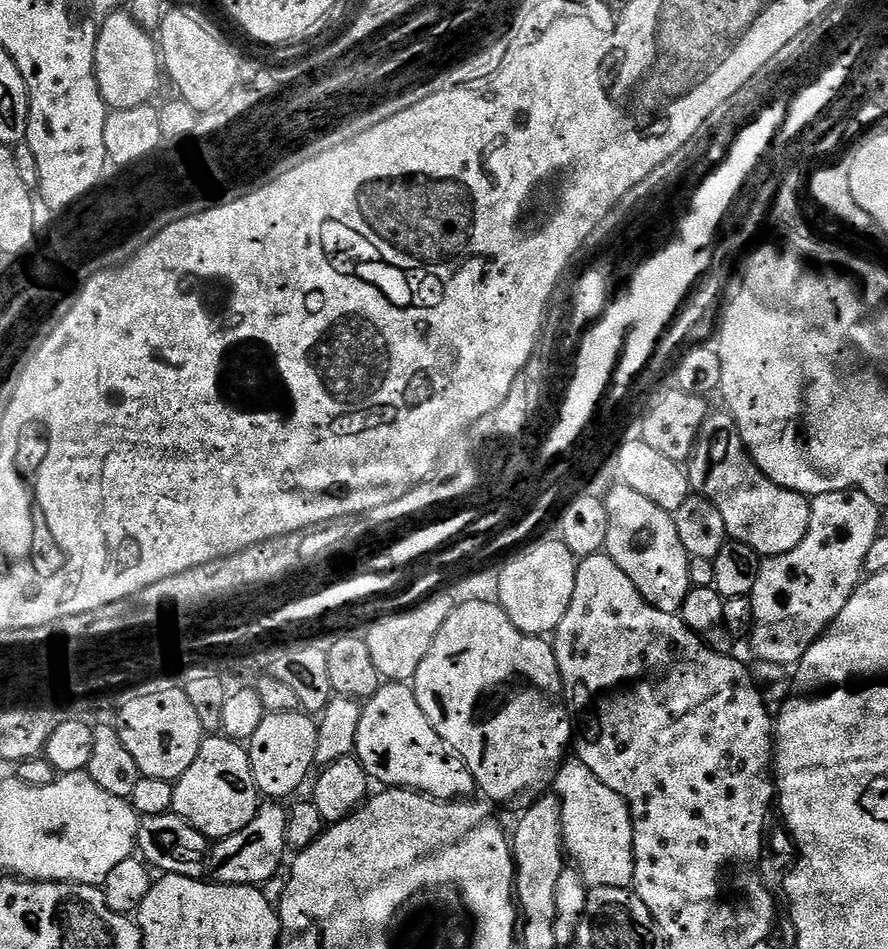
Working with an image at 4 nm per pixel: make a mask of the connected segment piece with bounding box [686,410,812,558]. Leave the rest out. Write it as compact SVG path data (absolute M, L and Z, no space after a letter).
M726 410L719 411L709 411L698 430L692 453L688 455L686 471L692 492L697 496L706 497L716 507L718 514L722 514L722 522L726 522L729 540L737 540L750 546L750 550L754 550L762 558L794 550L794 546L798 546L798 542L806 538L806 530L810 530L811 499L800 492L786 490L770 478L766 478L766 474L762 474L762 470L753 462L748 448L742 442L732 415Z

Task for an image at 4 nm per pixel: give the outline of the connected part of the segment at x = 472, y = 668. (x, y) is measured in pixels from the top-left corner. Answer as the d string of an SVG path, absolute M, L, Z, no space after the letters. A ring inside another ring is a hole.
M499 603L455 605L450 618L442 622L434 646L422 658L422 666L418 666L410 687L418 698L418 706L422 706L422 714L430 718L430 726L466 762L485 801L523 810L555 785L558 770L574 740L574 725L564 702L564 683L556 655L547 639L518 630Z

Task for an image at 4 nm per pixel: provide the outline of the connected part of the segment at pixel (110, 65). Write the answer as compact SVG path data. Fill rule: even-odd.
M117 10L110 16L103 17L96 33L96 81L100 87L100 93L104 103L109 109L133 108L149 103L156 92L156 87L162 80L162 61L158 51L158 44L150 37L149 29L144 28L135 21L127 11Z

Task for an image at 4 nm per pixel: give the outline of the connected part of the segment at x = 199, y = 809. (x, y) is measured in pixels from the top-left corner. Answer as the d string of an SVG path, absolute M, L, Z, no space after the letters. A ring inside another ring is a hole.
M212 734L201 742L198 758L190 762L190 770L175 781L172 811L209 841L215 842L230 838L230 834L238 834L242 826L255 818L261 803L247 747L223 734Z

